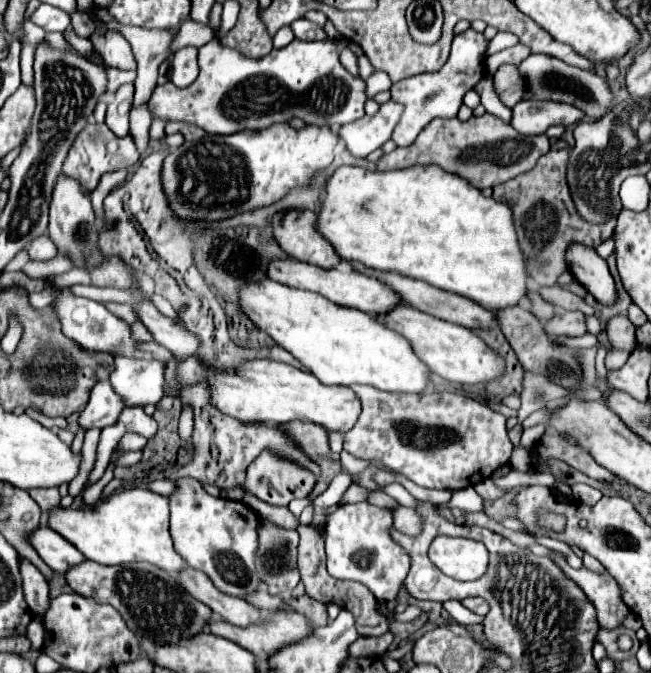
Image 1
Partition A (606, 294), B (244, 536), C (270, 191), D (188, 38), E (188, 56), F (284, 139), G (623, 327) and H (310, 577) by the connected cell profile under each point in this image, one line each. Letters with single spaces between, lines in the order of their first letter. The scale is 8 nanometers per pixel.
A
B
C F
D
E
G
H

